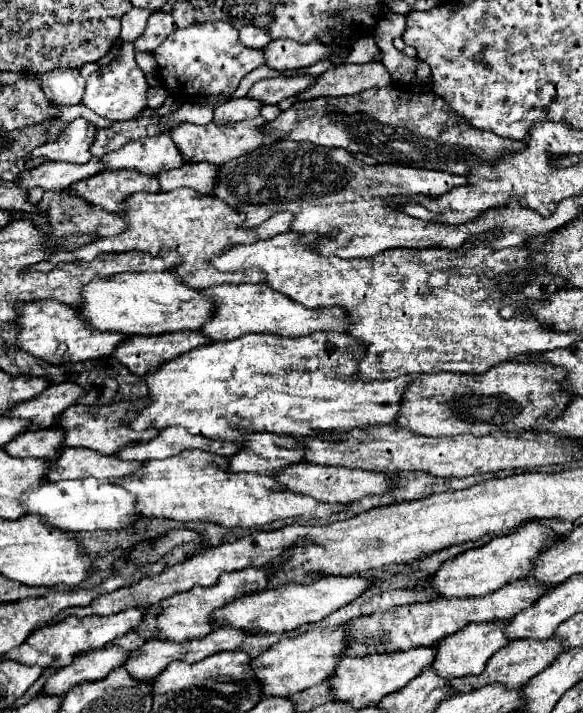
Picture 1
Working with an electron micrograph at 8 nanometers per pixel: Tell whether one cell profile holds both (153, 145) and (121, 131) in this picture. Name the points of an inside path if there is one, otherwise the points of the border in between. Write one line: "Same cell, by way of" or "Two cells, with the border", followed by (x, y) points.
Two cells, with the border (99, 159), (108, 152), (119, 150), (122, 146), (124, 146), (124, 144), (127, 144), (132, 140), (147, 138), (148, 136), (155, 136), (161, 133)

